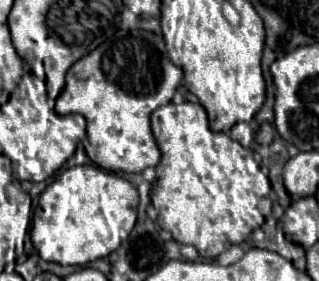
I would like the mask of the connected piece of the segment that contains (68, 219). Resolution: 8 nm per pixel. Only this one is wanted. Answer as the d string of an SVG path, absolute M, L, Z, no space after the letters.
M77 165L65 169L39 197L39 205L33 210L31 241L39 251L43 261L53 261L59 265L85 265L89 261L107 257L113 253L123 237L131 233L137 220L139 195L137 189L116 173L106 172L95 165Z

